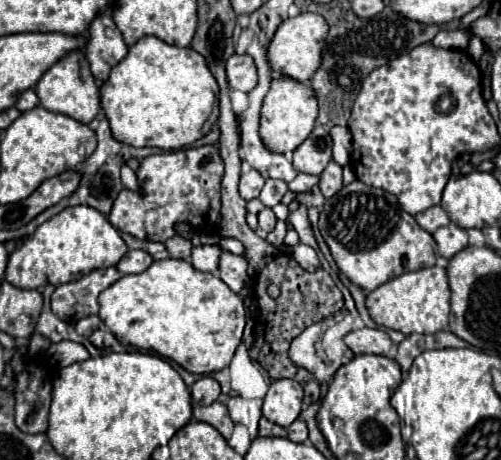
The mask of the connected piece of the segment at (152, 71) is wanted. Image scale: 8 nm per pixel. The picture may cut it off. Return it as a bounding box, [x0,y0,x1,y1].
[101,35,219,151]

